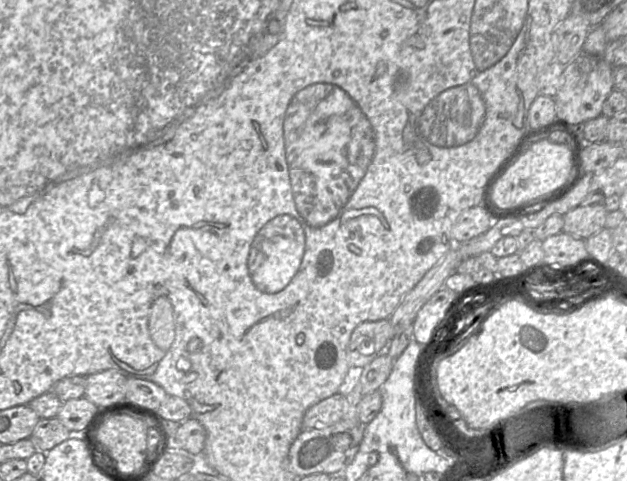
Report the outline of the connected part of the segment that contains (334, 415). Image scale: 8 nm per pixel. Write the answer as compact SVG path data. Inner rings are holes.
M336 393L312 405L304 414L302 430L325 428L342 420L344 394Z

